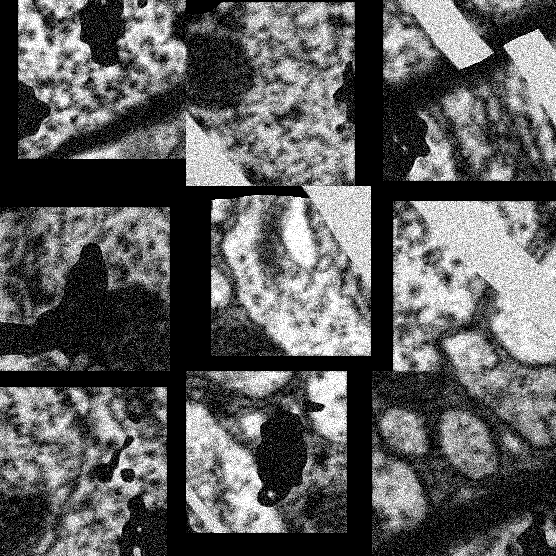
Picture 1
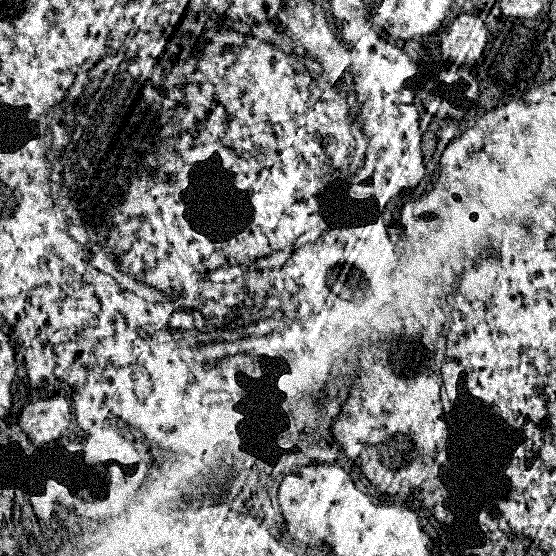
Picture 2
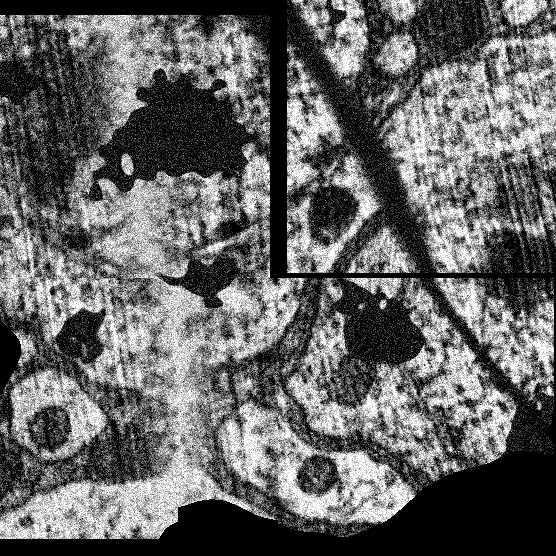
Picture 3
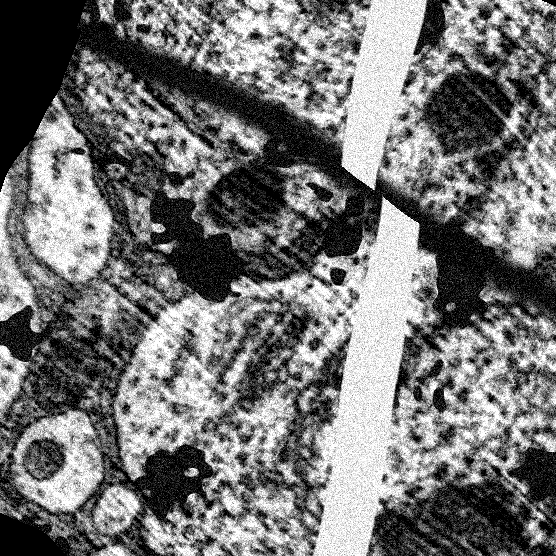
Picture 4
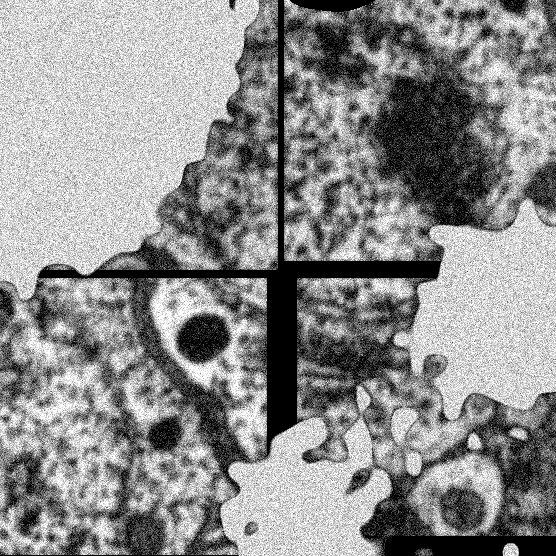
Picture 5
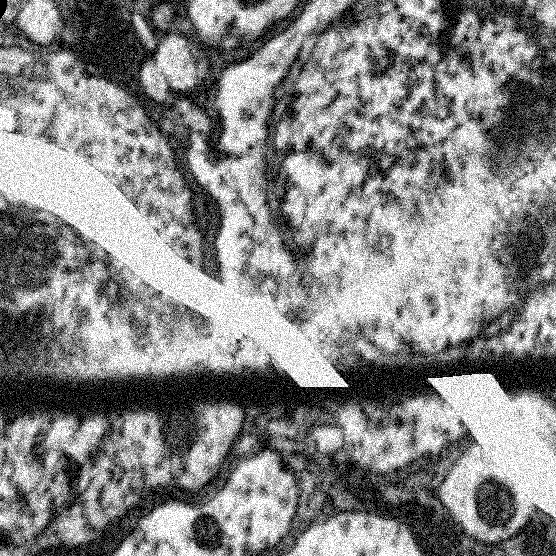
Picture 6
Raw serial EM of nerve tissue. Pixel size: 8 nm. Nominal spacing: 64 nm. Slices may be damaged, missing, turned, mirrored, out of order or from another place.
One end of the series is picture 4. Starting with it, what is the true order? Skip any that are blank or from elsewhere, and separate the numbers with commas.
4, 1, 2, 5, 6, 3

